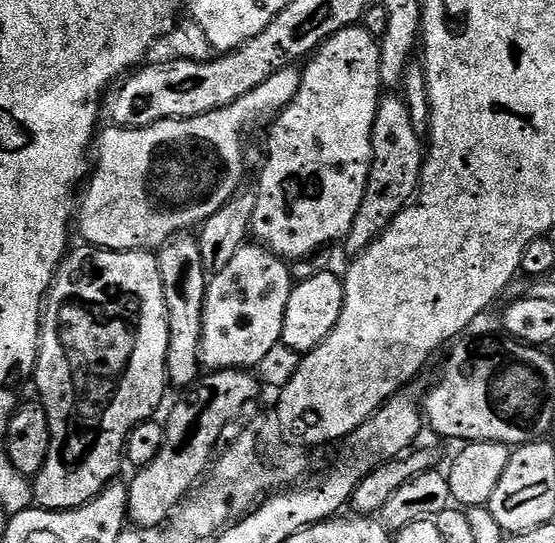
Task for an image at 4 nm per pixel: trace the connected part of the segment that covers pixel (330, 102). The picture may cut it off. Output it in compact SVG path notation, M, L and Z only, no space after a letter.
M364 26L344 28L334 34L316 49L307 64L298 94L271 125L268 161L260 172L260 185L254 188L256 205L250 229L263 247L288 262L300 260L335 240L343 241L354 226L372 169L372 131L382 95L380 46L377 37L372 37Z

